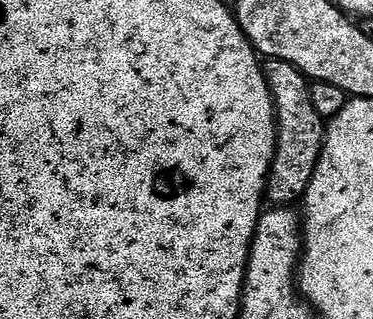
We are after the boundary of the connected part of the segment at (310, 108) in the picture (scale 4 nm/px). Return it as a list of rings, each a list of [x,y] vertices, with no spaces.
[[[274,59],[264,60],[261,68],[271,89],[277,118],[275,156],[271,158],[271,170],[275,172],[275,203],[290,206],[303,197],[313,179],[313,171],[319,162],[319,152],[323,149],[325,117],[315,110],[315,101],[311,98],[312,86],[300,69]]]

